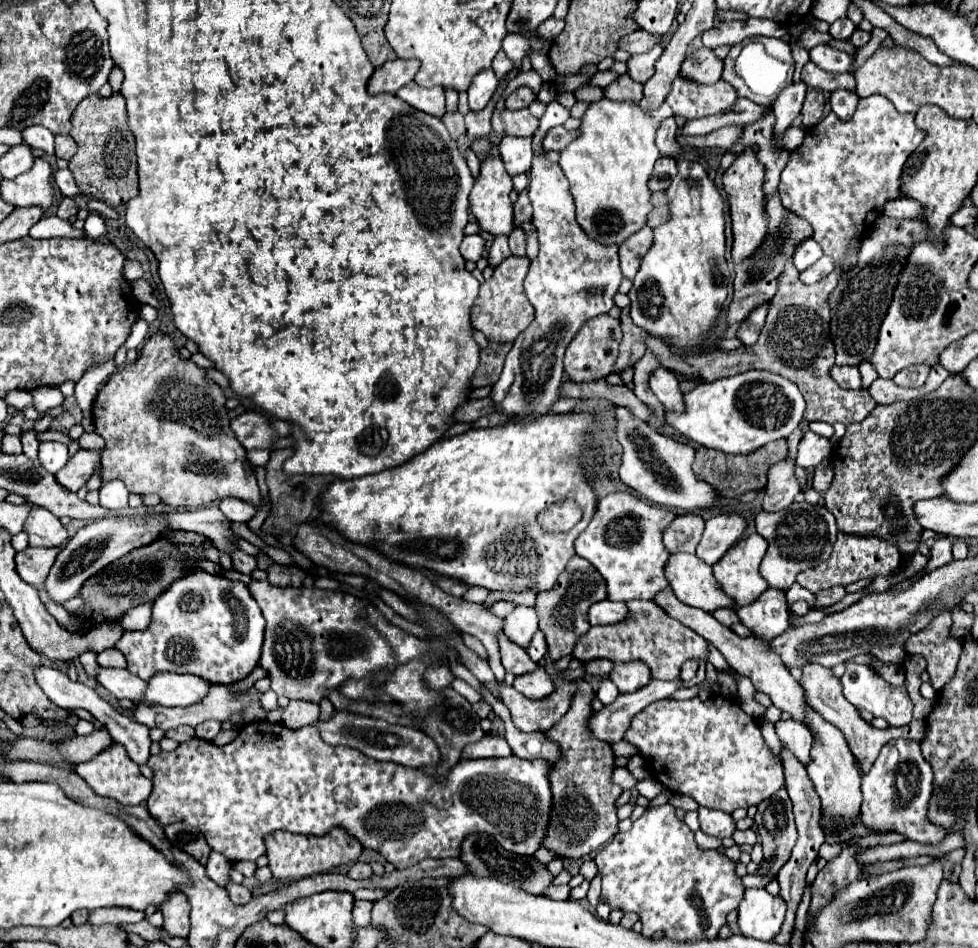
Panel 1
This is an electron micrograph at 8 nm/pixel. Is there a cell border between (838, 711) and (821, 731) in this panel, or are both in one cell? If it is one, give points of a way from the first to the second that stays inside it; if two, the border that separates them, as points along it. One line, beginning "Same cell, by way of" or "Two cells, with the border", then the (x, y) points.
Two cells, with the border (807, 706), (820, 713), (826, 721), (829, 721), (829, 724), (836, 725), (845, 735), (845, 740), (848, 742), (862, 774)

